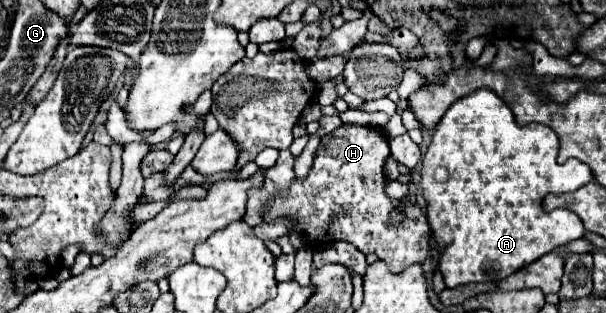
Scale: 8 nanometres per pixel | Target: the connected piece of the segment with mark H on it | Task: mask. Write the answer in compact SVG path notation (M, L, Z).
M340 125L320 139L308 177L302 181L294 179L290 189L274 199L264 221L286 215L294 221L298 233L306 233L310 245L348 241L366 255L376 253L394 273L404 271L412 263L424 263L428 255L430 227L420 207L408 205L400 227L388 223L388 213L398 205L398 201L388 199L384 193L386 177L382 169L388 157L390 149L384 131L360 125Z

